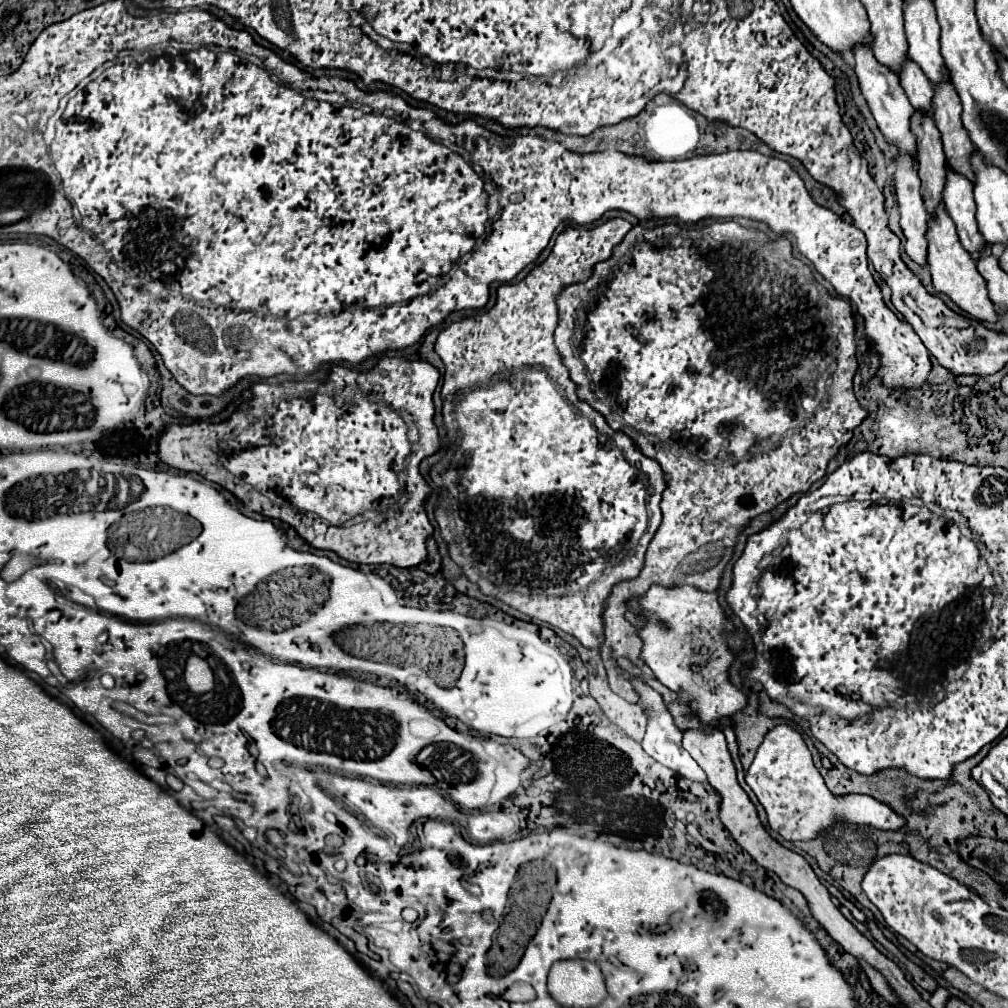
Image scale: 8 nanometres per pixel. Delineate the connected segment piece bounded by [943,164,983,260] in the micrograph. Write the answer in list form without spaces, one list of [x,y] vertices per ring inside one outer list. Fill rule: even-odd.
[[[949,164],[945,174],[943,200],[951,220],[957,226],[957,234],[965,250],[973,254],[973,260],[977,260],[979,250],[983,246],[983,236],[979,234],[977,222],[975,222],[975,202],[971,198],[971,182],[963,174],[953,170]]]

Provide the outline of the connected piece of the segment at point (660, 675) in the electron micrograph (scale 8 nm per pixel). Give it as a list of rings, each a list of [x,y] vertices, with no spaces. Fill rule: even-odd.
[[[651,586],[651,590],[639,598],[639,616],[647,618],[647,622],[639,626],[639,636],[643,638],[641,658],[653,670],[655,678],[669,690],[687,688],[687,692],[693,696],[695,710],[705,722],[719,720],[721,716],[731,716],[747,702],[745,694],[739,688],[731,686],[727,680],[727,668],[733,660],[733,654],[723,646],[721,628],[729,628],[729,624],[725,622],[725,618],[721,618],[721,610],[717,610],[715,600],[717,594],[707,594],[687,586],[673,590],[665,586]],[[687,600],[701,600],[697,602],[697,614],[693,612],[691,616],[691,626],[687,622]],[[705,610],[713,610],[711,618]],[[659,622],[669,626],[669,630],[663,630]]]

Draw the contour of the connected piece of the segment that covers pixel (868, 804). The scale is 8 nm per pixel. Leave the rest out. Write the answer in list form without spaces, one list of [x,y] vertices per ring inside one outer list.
[[[777,726],[767,732],[749,772],[745,774],[745,780],[755,792],[759,804],[765,808],[769,828],[779,832],[789,842],[821,838],[835,824],[857,824],[875,830],[905,828],[905,818],[897,814],[889,804],[879,802],[873,796],[831,794],[821,774],[817,774],[817,768],[813,766],[811,752],[807,750],[801,734],[791,726]]]

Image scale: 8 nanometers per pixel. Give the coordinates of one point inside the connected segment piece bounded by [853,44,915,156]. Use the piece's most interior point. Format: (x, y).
(880, 86)

